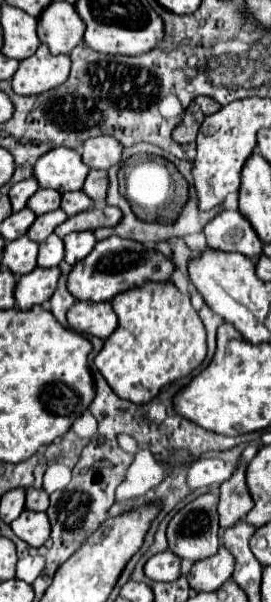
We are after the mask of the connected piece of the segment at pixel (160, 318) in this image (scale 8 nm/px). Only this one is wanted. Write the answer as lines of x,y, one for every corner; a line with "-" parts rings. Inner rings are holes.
146,283
140,289
124,291
116,295
112,307
118,315
118,329
106,339
102,351
96,355
94,363
98,371
104,375
112,391
126,401
132,403
148,403
152,401
160,389
166,385
190,375
204,359
206,359
206,331
204,325
190,303
188,293
180,293
172,283

